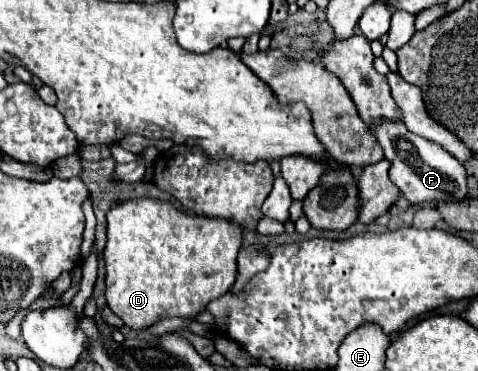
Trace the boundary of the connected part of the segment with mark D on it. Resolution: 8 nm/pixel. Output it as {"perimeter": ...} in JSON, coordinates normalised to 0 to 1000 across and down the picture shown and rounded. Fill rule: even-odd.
{"perimeter":[[[297,531],[238,553],[222,574],[226,650],[213,682],[222,714],[222,817],[280,887],[310,881],[343,854],[406,854],[439,811],[477,790],[494,757],[494,687],[506,666],[506,617],[464,588],[402,585],[351,542]]]}

